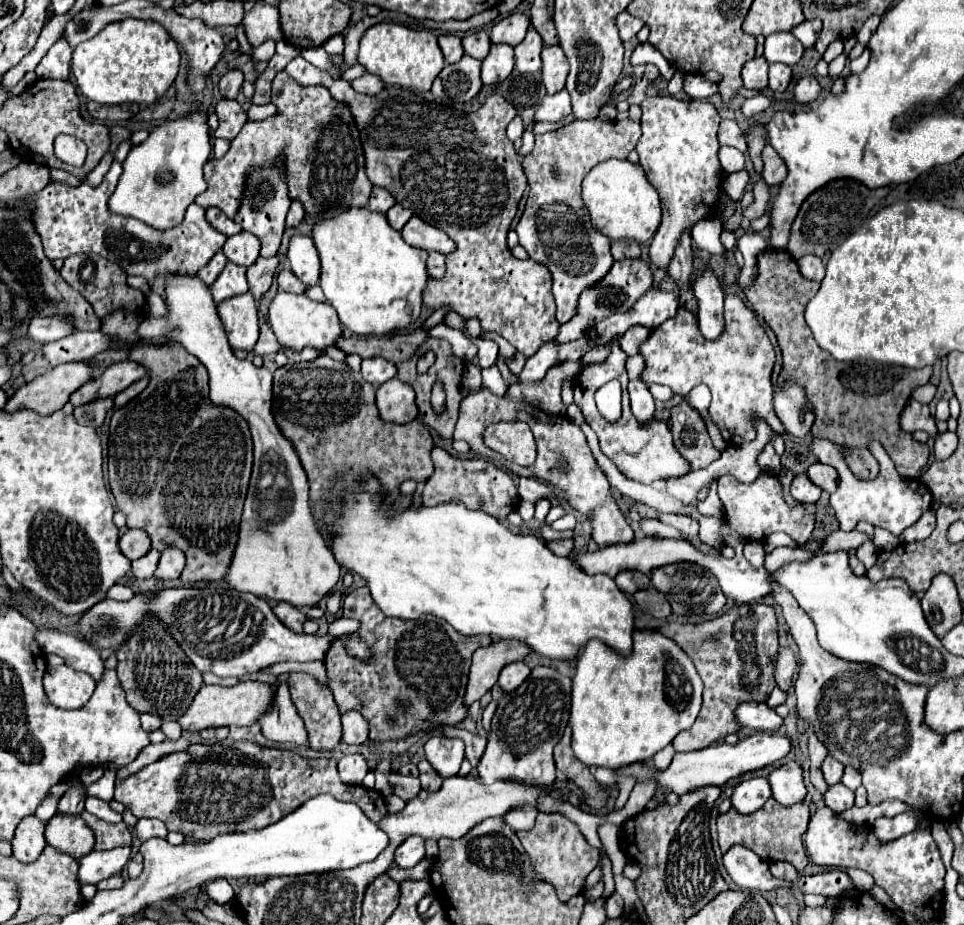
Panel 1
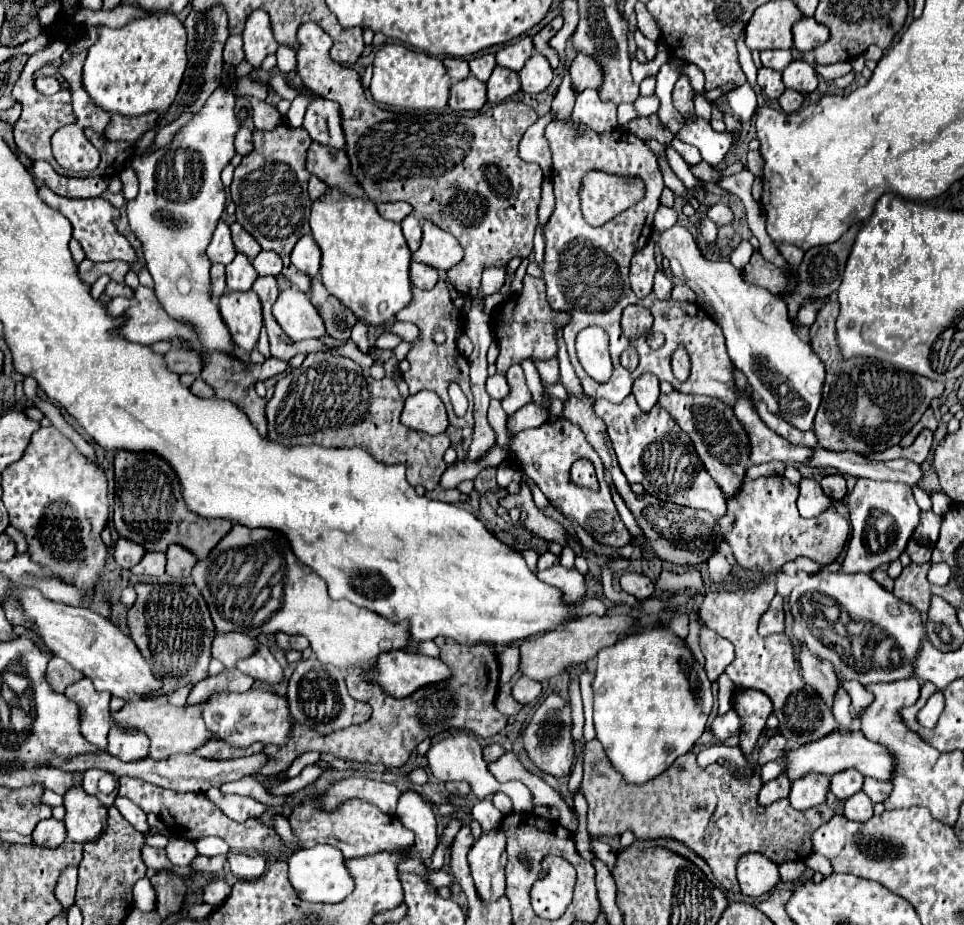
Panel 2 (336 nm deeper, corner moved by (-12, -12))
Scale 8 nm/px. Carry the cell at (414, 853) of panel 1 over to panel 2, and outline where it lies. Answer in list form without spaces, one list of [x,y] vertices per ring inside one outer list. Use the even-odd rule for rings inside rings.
[[[409,790],[399,796],[395,816],[405,828],[413,830],[417,850],[421,850],[421,860],[429,858],[437,848],[437,820],[431,804],[427,804],[417,792]]]

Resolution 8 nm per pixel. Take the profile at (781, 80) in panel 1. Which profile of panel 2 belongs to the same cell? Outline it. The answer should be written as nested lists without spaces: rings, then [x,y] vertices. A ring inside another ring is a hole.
[[[793,60],[781,74],[783,74],[785,88],[807,92],[807,94],[817,88],[817,74],[813,66],[809,66],[805,60]]]

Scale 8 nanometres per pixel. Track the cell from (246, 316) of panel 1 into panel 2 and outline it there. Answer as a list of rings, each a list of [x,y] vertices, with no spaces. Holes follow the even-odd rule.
[[[227,292],[219,298],[219,312],[229,328],[229,334],[237,348],[251,352],[259,340],[263,326],[259,296],[249,292]]]

